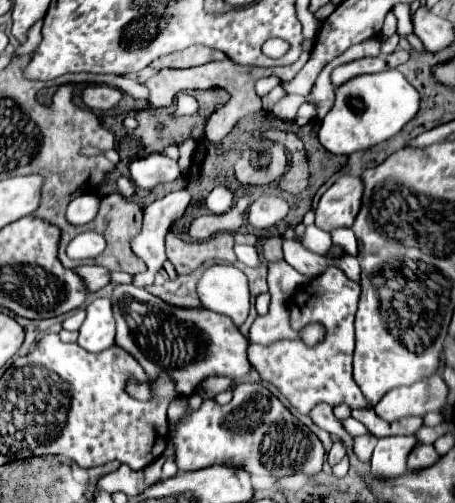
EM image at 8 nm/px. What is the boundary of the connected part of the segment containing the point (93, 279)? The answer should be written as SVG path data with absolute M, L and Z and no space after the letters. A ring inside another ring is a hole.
M81 265L81 267L75 267L75 273L85 281L85 287L89 293L93 293L109 283L109 271L99 265Z

